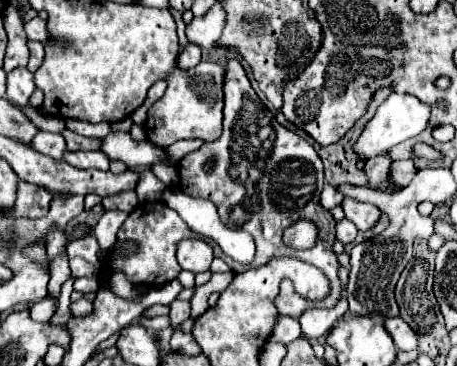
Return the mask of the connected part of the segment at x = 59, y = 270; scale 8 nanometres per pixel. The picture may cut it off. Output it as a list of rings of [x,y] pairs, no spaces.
[[[61,253],[57,255],[53,261],[51,261],[51,281],[49,281],[49,295],[53,295],[55,299],[59,297],[59,291],[61,291],[61,285],[71,277],[71,269],[69,269],[69,263],[67,263],[67,253]]]

